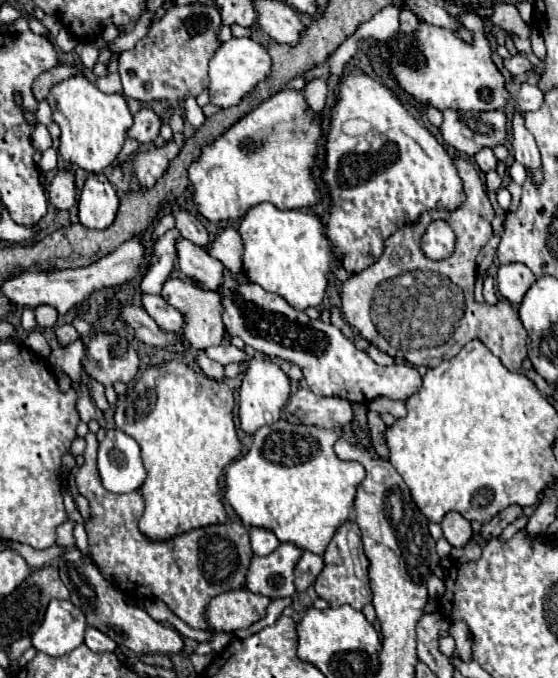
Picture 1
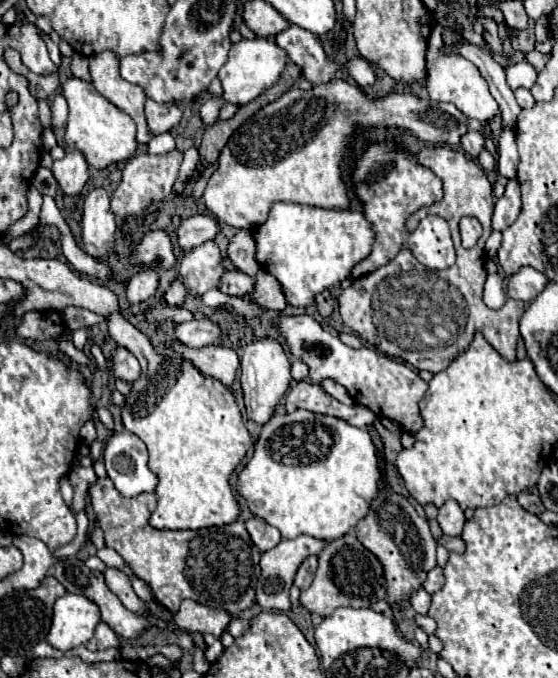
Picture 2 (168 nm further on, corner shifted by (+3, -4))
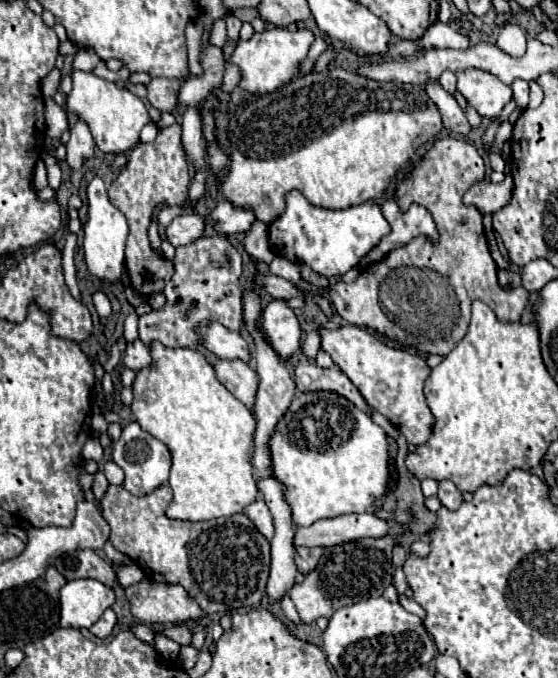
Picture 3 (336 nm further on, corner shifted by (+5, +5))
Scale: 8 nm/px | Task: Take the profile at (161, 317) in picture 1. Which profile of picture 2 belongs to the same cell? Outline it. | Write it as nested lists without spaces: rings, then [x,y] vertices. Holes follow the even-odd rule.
[[[203,317],[199,321],[195,319],[195,321],[189,321],[189,323],[177,325],[175,335],[183,345],[187,345],[191,349],[201,349],[201,347],[207,347],[207,345],[219,345],[223,331],[217,323]]]

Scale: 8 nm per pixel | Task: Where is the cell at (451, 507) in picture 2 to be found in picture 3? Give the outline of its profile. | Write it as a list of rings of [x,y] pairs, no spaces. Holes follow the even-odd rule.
[[[441,480],[439,482],[439,500],[449,510],[457,510],[463,504],[461,492],[457,490],[457,486],[451,480]]]

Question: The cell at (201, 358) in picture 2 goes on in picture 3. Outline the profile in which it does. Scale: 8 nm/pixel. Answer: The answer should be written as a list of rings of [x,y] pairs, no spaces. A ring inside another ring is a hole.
[[[223,358],[215,360],[213,368],[217,372],[219,382],[247,408],[251,408],[255,402],[255,392],[259,382],[255,370],[251,370],[243,360],[223,360]]]

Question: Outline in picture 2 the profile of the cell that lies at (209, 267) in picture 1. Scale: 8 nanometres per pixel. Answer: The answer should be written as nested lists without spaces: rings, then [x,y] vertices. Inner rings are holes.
[[[225,271],[219,289],[223,293],[229,293],[229,295],[245,297],[245,295],[253,293],[253,289],[255,289],[255,277],[245,275],[245,273],[237,273],[237,271]]]

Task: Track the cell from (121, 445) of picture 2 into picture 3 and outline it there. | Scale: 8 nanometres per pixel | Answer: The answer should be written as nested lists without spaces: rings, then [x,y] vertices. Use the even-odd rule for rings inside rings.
[[[129,422],[119,440],[111,444],[111,460],[125,472],[125,482],[123,488],[135,496],[145,496],[153,492],[157,486],[165,484],[169,478],[169,468],[171,468],[171,454],[167,446],[159,440],[155,440],[151,434],[143,432],[137,422]]]

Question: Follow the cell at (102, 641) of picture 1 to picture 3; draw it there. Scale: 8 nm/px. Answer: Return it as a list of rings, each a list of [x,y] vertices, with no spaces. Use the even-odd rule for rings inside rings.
[[[107,608],[107,610],[103,612],[103,616],[101,616],[89,630],[91,630],[91,634],[95,634],[97,638],[107,638],[107,636],[113,632],[115,624],[117,624],[117,616],[115,616],[115,612],[113,612],[111,608]]]

